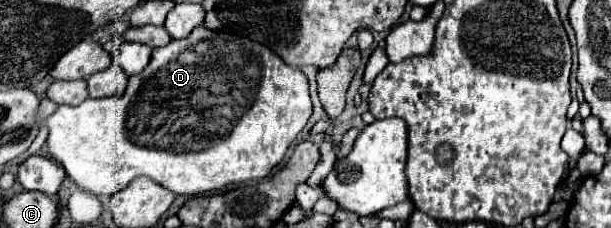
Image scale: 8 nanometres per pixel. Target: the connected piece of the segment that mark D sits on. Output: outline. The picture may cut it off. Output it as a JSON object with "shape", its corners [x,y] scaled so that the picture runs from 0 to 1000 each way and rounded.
{"shape":[[[324,110],[308,162],[301,171],[282,171],[275,197],[252,215],[249,259],[242,276],[242,303],[236,320],[213,338],[206,408],[200,425],[170,425],[170,434],[151,434],[144,425],[124,469],[115,461],[98,461],[85,513],[79,513],[75,548],[82,566],[82,592],[75,610],[82,689],[98,715],[108,750],[108,768],[128,803],[137,838],[154,846],[154,855],[187,855],[196,829],[203,829],[219,776],[239,768],[249,794],[262,803],[265,820],[278,829],[288,855],[334,855],[344,838],[360,838],[376,803],[393,803],[393,794],[419,794],[432,785],[468,680],[468,654],[475,627],[484,610],[484,592],[501,557],[504,522],[511,504],[511,443],[504,408],[504,346],[491,311],[491,294],[475,294],[468,285],[445,215],[435,197],[422,197],[419,180],[409,180],[403,162],[386,162],[386,154],[367,154],[367,136],[347,136],[334,110]]]}

